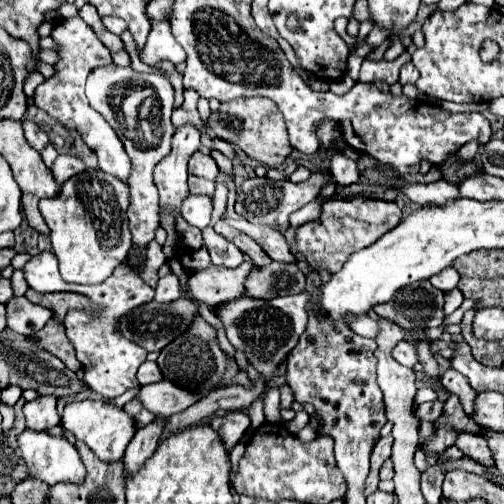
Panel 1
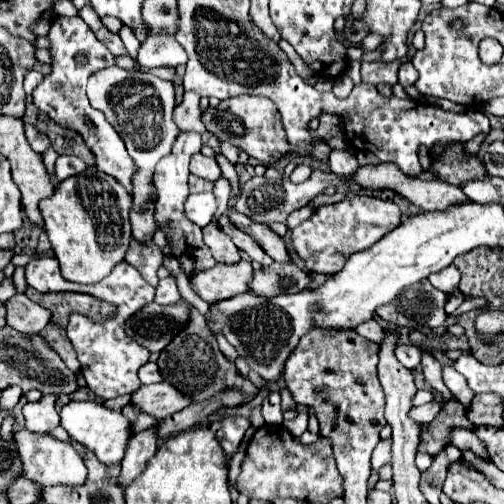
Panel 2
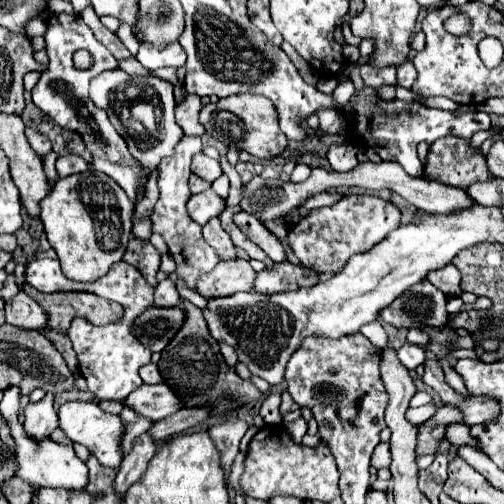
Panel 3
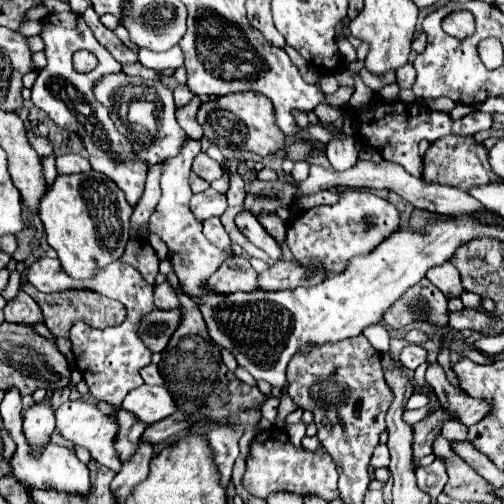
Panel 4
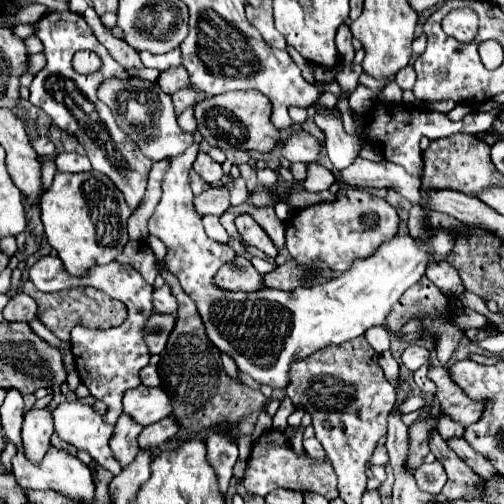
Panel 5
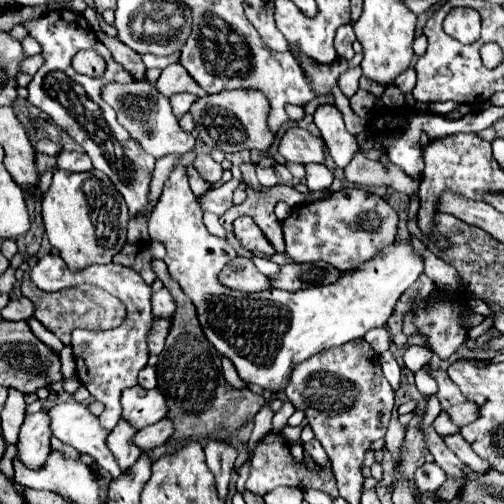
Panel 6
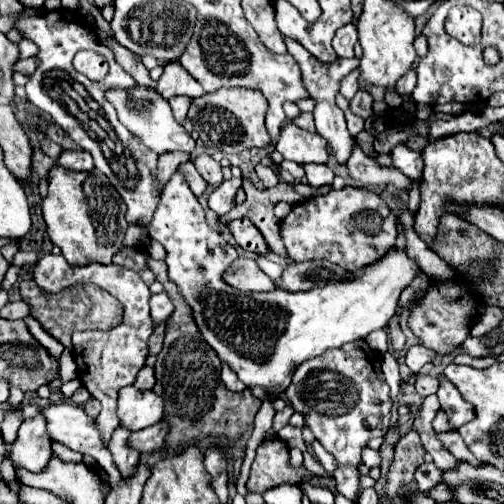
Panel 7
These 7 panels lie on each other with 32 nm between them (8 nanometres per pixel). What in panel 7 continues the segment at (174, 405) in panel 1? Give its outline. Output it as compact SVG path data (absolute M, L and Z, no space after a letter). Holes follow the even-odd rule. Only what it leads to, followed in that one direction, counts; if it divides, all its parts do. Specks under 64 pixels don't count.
M126 386L118 396L118 418L132 432L142 430L160 422L164 416L164 404L154 390L138 390L134 386Z

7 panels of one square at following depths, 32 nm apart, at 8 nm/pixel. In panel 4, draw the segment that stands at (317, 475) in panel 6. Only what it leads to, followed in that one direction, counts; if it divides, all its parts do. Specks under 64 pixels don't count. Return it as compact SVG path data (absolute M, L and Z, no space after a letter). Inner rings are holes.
M272 426L268 430L262 430L256 434L250 446L250 454L246 458L246 472L242 476L242 486L248 490L248 494L256 498L268 498L272 492L292 492L300 496L318 496L326 502L334 500L338 496L338 472L332 464L332 458L324 448L318 452L310 452L304 448L296 448L286 430ZM264 440L278 440L272 444L264 444Z

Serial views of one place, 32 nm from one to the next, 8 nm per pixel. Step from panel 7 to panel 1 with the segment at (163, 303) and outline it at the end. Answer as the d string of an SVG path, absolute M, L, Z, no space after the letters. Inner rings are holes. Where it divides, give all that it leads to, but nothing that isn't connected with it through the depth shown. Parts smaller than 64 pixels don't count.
M170 272L170 274L166 274L164 278L158 280L154 300L158 300L158 302L170 302L170 300L180 298L180 294L182 294L180 292L180 280L178 280L178 276L174 272Z

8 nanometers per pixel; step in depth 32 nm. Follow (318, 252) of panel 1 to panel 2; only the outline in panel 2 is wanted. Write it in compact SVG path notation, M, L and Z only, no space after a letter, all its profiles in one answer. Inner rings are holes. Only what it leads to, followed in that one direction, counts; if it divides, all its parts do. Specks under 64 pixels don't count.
M348 196L336 204L326 204L316 214L292 230L292 242L298 256L306 262L306 268L320 274L336 274L342 270L346 260L360 250L370 248L390 230L400 224L400 208L390 200L374 196Z

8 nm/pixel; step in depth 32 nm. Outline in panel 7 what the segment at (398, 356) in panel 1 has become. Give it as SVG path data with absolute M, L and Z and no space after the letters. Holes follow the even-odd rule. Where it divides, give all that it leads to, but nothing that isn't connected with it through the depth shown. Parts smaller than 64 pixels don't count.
M412 346L412 348L408 348L406 360L404 360L404 362L406 362L406 366L408 366L414 374L418 374L420 368L422 368L424 364L432 362L434 356L436 356L436 352L430 350L430 348L424 348L424 346Z

